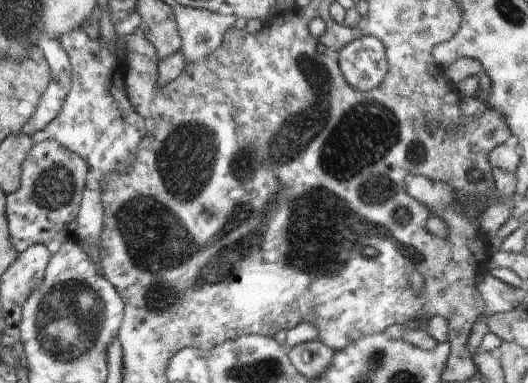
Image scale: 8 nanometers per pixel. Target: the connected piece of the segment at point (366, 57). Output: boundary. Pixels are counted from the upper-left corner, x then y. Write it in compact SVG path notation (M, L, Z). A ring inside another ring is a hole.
M371 35L352 40L338 53L339 68L345 81L360 91L377 88L388 73L384 44Z

